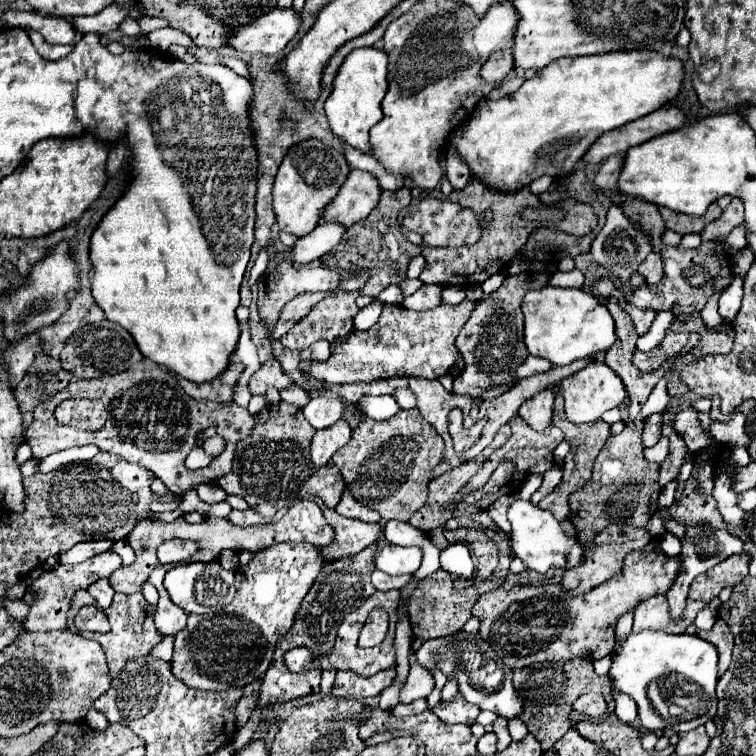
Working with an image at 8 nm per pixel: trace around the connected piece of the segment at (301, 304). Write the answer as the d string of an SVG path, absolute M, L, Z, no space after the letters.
M320 291L320 293L302 293L302 295L298 295L298 297L294 297L294 299L282 309L280 319L278 319L276 327L274 327L272 337L280 339L284 333L288 333L288 329L290 329L296 321L304 319L304 317L310 313L312 305L316 305L316 303L322 301L324 297L326 297L326 293L322 293L322 291Z

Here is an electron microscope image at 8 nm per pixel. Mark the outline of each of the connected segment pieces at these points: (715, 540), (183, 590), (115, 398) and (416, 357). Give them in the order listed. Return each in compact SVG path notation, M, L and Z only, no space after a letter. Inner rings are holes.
M686 525L686 533L682 537L682 551L680 551L680 573L676 575L676 581L672 583L672 589L668 589L666 597L670 603L670 611L674 617L680 617L680 613L686 607L686 599L688 599L688 587L694 581L696 575L708 571L712 565L724 561L726 557L734 555L734 553L742 553L742 541L734 535L730 535L724 529L710 529L710 525Z
M218 561L210 563L182 563L170 569L164 577L164 587L170 595L170 599L180 605L186 613L214 613L220 611L224 605L228 605L234 595L234 571L226 571Z
M142 359L140 363L132 365L132 369L126 369L116 375L70 381L66 389L62 389L52 399L40 403L34 409L34 421L26 429L26 443L32 447L32 453L38 459L44 459L56 451L64 451L68 447L92 443L100 447L100 451L110 451L130 463L150 469L166 483L172 493L182 495L194 485L212 483L214 479L228 473L232 469L236 443L242 437L248 437L248 433L252 433L252 425L254 419L248 409L242 409L236 403L220 405L214 401L196 401L176 383L176 377L170 375L170 371L158 367L150 359ZM72 397L98 397L108 411L106 425L100 431L78 431L58 425L54 409L60 401ZM204 427L216 427L218 435L222 435L228 445L224 453L210 463L210 467L190 471L184 467L188 443L194 443L196 433L204 431Z
M464 299L458 305L438 305L430 311L408 311L400 305L384 305L380 319L368 331L352 331L344 343L338 343L332 355L318 363L318 361L302 361L300 369L304 375L314 377L316 381L324 381L330 385L344 385L356 381L376 381L376 379L390 379L390 377L422 377L422 379L440 379L442 375L450 373L452 365L458 359L458 349L454 345L460 329L468 321L476 301Z

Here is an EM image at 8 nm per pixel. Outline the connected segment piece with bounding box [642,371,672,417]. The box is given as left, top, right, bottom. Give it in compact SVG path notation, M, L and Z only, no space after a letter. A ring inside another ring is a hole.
M668 371L660 381L658 381L658 385L654 387L654 391L650 393L650 397L648 397L648 401L646 401L646 405L642 407L642 417L648 417L648 415L652 415L652 413L664 413L668 407L670 407L670 397L668 397L668 393L666 393L666 381L672 377L672 371Z

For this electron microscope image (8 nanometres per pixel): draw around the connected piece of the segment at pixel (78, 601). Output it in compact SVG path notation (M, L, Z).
M80 591L80 593L76 593L76 597L72 597L72 605L70 605L70 611L68 611L68 629L70 629L72 633L78 631L78 629L74 629L74 615L78 613L80 607L90 605L92 601L94 601L94 599L92 599L92 595L90 595L88 591Z

